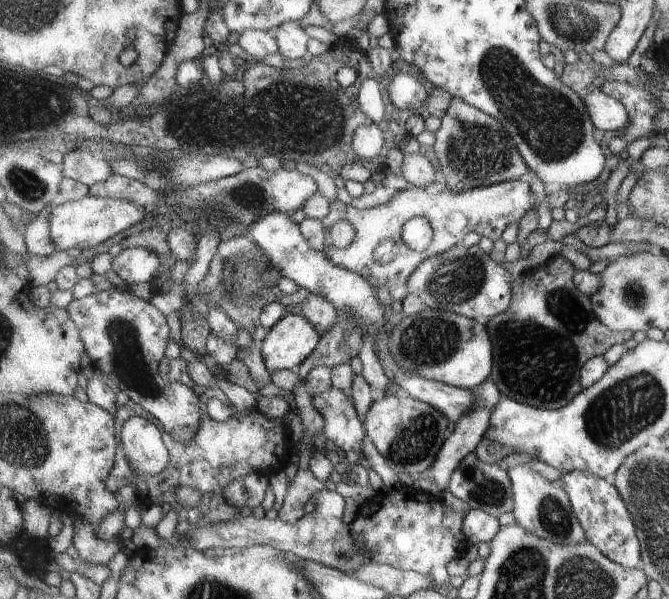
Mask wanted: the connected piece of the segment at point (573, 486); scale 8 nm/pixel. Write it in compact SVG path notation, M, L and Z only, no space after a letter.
M571 471L561 476L559 482L567 492L573 510L585 529L588 541L601 549L613 562L627 568L637 568L642 562L641 543L637 525L614 482L603 480L591 472Z

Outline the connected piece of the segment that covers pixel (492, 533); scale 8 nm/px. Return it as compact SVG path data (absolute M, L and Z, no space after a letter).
M470 509L464 520L463 532L467 536L468 544L477 546L483 542L491 542L501 530L501 526L496 516L482 510Z

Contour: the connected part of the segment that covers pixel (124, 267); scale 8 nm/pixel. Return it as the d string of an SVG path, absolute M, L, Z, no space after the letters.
M133 247L121 251L112 261L114 272L128 284L145 284L160 272L163 260L153 250Z

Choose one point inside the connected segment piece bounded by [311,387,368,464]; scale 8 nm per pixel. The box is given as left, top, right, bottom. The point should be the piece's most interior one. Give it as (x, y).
(343, 428)

